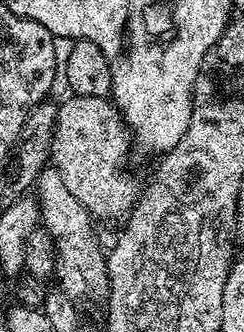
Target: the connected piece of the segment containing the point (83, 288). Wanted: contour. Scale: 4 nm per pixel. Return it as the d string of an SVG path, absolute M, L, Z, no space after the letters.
M46 168L36 180L35 197L41 207L41 222L44 233L53 238L53 249L57 255L55 278L60 289L66 290L75 300L90 298L97 302L109 297L109 259L106 247L101 247L97 234L93 231L94 219L71 196L63 176L52 168Z

